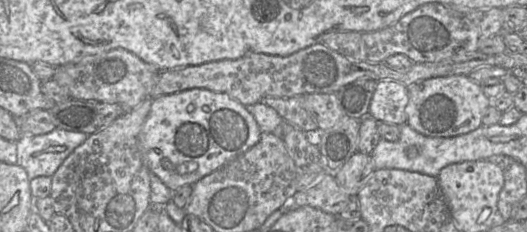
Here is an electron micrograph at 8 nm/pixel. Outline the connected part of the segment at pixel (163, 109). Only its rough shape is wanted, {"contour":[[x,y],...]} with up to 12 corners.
{"contour":[[225,93],[153,99],[138,139],[176,191],[261,135]]}

